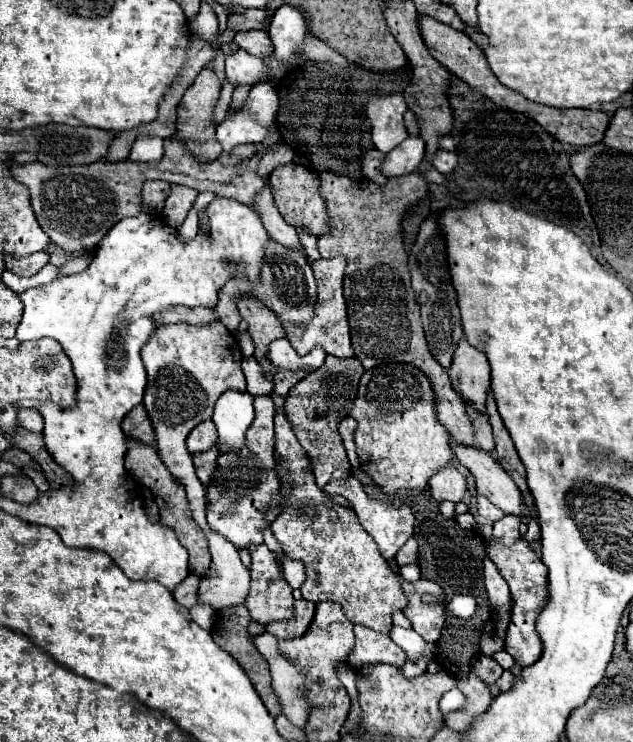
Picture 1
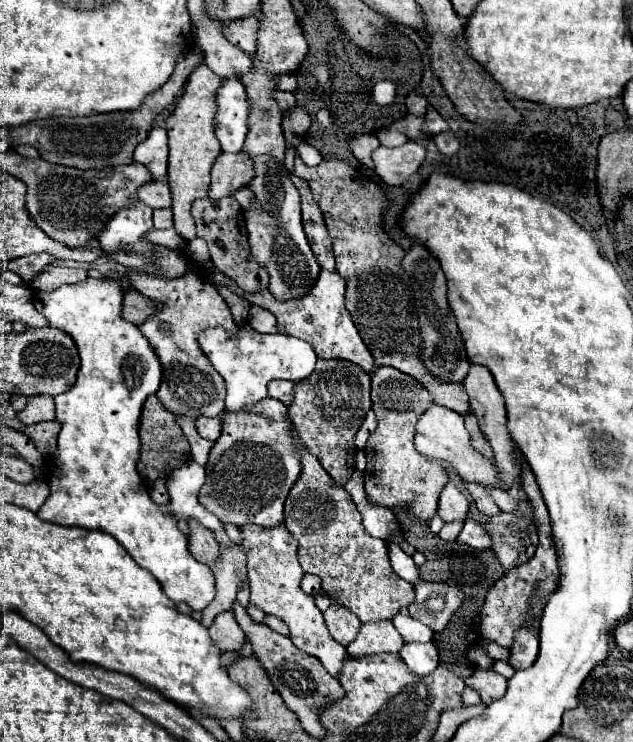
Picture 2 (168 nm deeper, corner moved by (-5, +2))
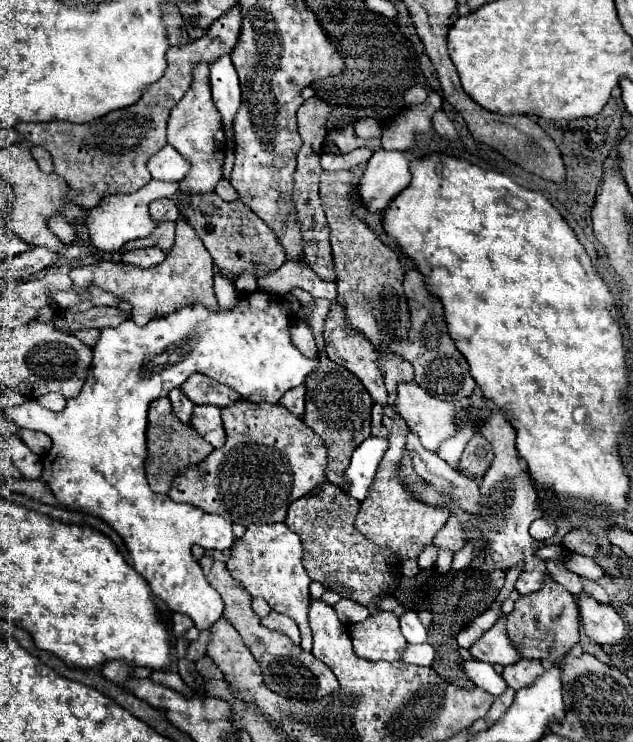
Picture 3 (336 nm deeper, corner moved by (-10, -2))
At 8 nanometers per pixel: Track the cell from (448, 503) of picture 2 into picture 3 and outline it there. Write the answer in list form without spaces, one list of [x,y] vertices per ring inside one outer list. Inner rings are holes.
[[[450,515],[446,525],[436,533],[434,537],[434,545],[440,549],[440,547],[446,547],[450,549],[452,553],[456,553],[462,545],[466,543],[466,527],[464,523],[460,521],[458,515]]]

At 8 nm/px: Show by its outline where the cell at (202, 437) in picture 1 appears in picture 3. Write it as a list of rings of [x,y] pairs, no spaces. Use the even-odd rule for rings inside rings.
[[[196,405],[192,413],[192,427],[214,447],[222,447],[226,441],[220,409],[214,405]]]

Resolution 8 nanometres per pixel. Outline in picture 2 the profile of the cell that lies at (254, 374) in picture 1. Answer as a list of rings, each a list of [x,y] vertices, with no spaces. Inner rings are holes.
[[[271,381],[269,397],[279,399],[285,405],[291,405],[291,401],[293,401],[293,381]]]

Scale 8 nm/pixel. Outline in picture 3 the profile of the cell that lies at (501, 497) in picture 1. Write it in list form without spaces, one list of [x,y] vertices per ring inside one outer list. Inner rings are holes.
[[[400,383],[398,385],[396,407],[398,407],[400,415],[408,421],[410,431],[420,437],[420,443],[424,445],[424,449],[428,449],[432,453],[438,451],[440,443],[444,443],[448,437],[454,437],[456,435],[458,425],[456,425],[456,409],[454,409],[454,403],[440,401],[440,399],[428,395],[416,383]]]

